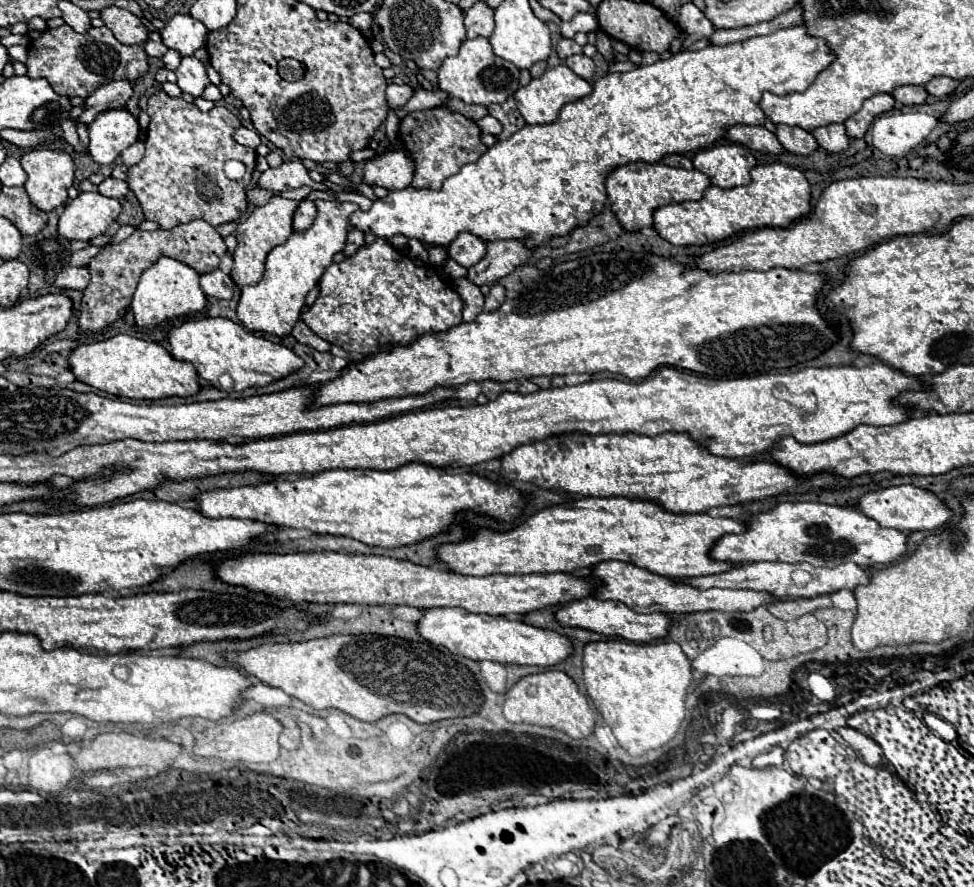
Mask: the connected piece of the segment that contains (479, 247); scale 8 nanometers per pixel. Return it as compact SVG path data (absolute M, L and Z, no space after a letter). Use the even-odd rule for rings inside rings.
M462 232L446 248L446 252L454 262L458 262L464 268L470 268L486 254L486 244L478 236L470 234L470 232Z

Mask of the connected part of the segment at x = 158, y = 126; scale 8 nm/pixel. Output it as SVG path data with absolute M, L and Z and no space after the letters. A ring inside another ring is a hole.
M162 90L148 98L146 112L150 116L146 152L144 158L128 170L128 186L142 204L144 216L156 220L164 230L198 218L212 226L238 220L246 210L244 188L256 168L256 150L234 140L234 130L240 126L238 116L222 106L200 112L194 104L182 98L170 98ZM230 158L244 162L244 180L234 182L224 176L222 166Z

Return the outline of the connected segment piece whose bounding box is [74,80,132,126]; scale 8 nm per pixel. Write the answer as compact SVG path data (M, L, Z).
M128 80L108 82L108 84L100 86L98 90L94 90L84 100L84 112L74 122L90 126L100 112L114 110L114 108L124 108L130 94L132 94L132 82L128 82Z

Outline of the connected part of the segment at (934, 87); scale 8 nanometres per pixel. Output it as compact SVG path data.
M946 76L932 78L930 82L926 82L926 84L924 84L926 92L928 92L928 94L932 94L932 96L938 96L938 98L948 96L956 86L958 86L958 82L956 82L956 80L952 80L952 78L946 78Z

